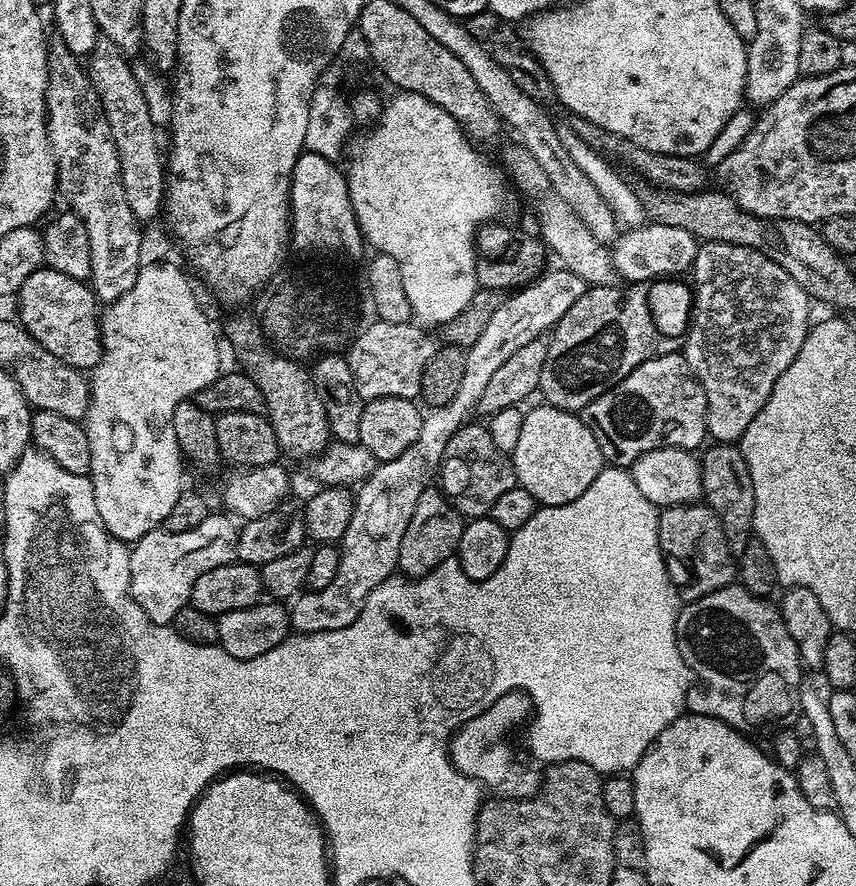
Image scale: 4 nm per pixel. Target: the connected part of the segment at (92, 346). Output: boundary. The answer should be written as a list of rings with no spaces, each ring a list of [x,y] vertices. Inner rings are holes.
[[[47,266],[30,274],[22,282],[18,293],[20,300],[19,323],[39,344],[46,346],[54,358],[66,362],[71,368],[91,370],[102,358],[100,316],[96,293],[83,280],[70,278],[70,274],[58,274]]]

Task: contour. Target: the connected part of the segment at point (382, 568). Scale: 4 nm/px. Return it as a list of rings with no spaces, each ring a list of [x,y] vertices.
[[[545,271],[540,279],[505,298],[490,318],[486,330],[482,330],[478,342],[467,349],[466,371],[462,373],[458,394],[454,394],[454,399],[446,402],[446,406],[428,408],[424,412],[422,430],[418,430],[418,438],[414,438],[414,446],[398,454],[398,458],[377,463],[374,474],[359,485],[360,493],[357,491],[354,496],[350,526],[346,526],[344,539],[338,544],[340,565],[334,582],[330,582],[326,590],[305,590],[291,601],[291,627],[297,633],[314,634],[350,626],[350,622],[358,618],[370,590],[383,584],[397,571],[402,534],[406,534],[406,526],[410,526],[410,514],[414,514],[414,506],[418,506],[418,498],[422,498],[424,489],[433,483],[446,442],[450,442],[457,430],[473,417],[478,402],[482,402],[482,393],[486,391],[490,377],[501,368],[506,358],[510,358],[510,354],[555,328],[562,314],[582,298],[586,287],[584,280],[573,272],[559,271]]]

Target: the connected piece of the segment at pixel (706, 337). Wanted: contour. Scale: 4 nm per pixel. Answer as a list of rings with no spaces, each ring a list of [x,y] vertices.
[[[730,242],[701,243],[691,276],[696,283],[696,297],[690,300],[690,323],[682,354],[706,394],[708,436],[721,444],[736,444],[758,416],[758,410],[766,406],[778,378],[782,378],[790,362],[798,358],[798,350],[802,350],[810,327],[810,298],[778,262],[758,250]]]

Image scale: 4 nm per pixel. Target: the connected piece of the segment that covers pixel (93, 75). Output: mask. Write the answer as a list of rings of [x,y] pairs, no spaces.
[[[100,38],[92,52],[86,56],[86,69],[92,88],[100,96],[104,105],[104,114],[112,131],[112,139],[117,144],[118,158],[120,159],[121,178],[126,194],[126,203],[133,211],[134,218],[139,222],[152,220],[156,215],[161,215],[162,201],[166,196],[166,160],[160,156],[160,144],[156,141],[158,125],[150,118],[150,109],[146,107],[146,98],[142,98],[142,86],[138,86],[135,67],[130,63],[129,57],[114,42]]]

